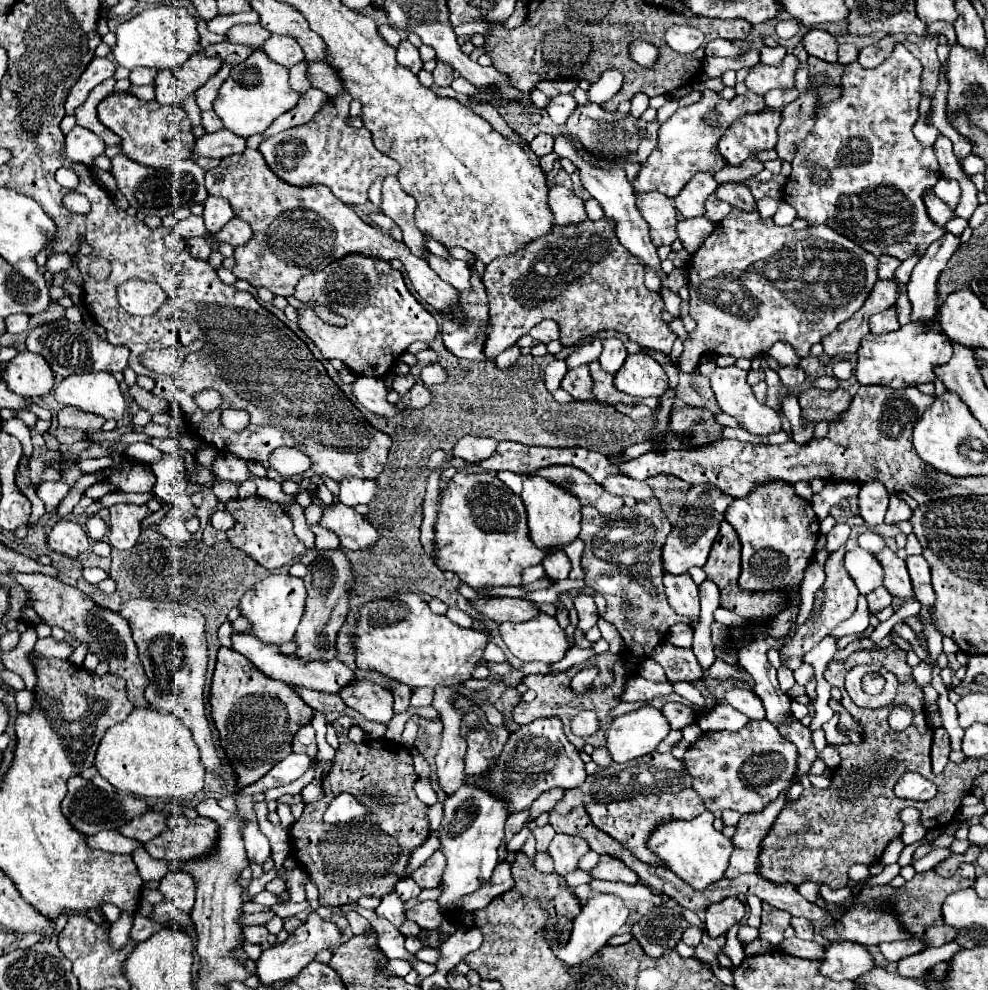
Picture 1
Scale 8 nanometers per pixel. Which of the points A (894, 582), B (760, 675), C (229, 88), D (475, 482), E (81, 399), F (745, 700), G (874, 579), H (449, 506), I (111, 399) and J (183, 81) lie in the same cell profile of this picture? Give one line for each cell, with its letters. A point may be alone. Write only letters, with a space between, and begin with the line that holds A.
A
B
C
D H
E I
F
G
J

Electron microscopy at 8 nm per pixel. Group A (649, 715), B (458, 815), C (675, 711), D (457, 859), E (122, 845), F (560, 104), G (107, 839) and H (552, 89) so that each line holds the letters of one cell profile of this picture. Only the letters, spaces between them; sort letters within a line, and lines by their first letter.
A
B D
C
E G
F
H

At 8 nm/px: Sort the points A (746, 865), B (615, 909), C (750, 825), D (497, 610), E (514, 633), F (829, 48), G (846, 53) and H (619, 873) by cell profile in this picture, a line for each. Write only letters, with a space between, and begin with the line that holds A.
A C
B
D
E
F
G
H

